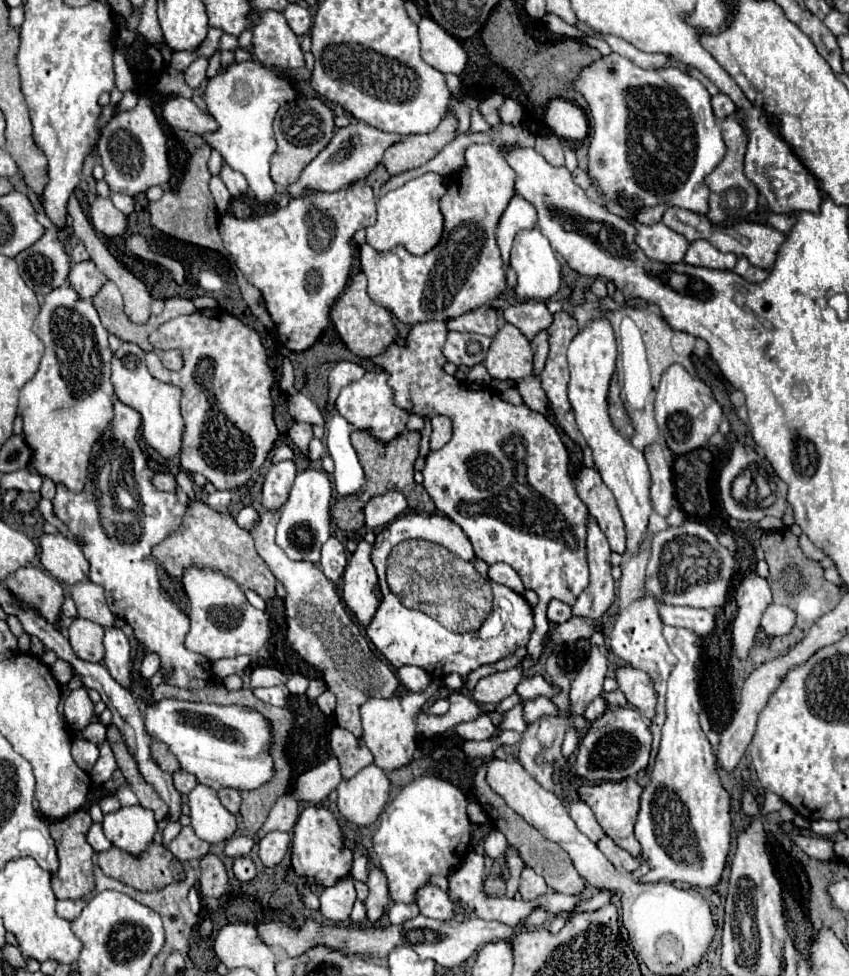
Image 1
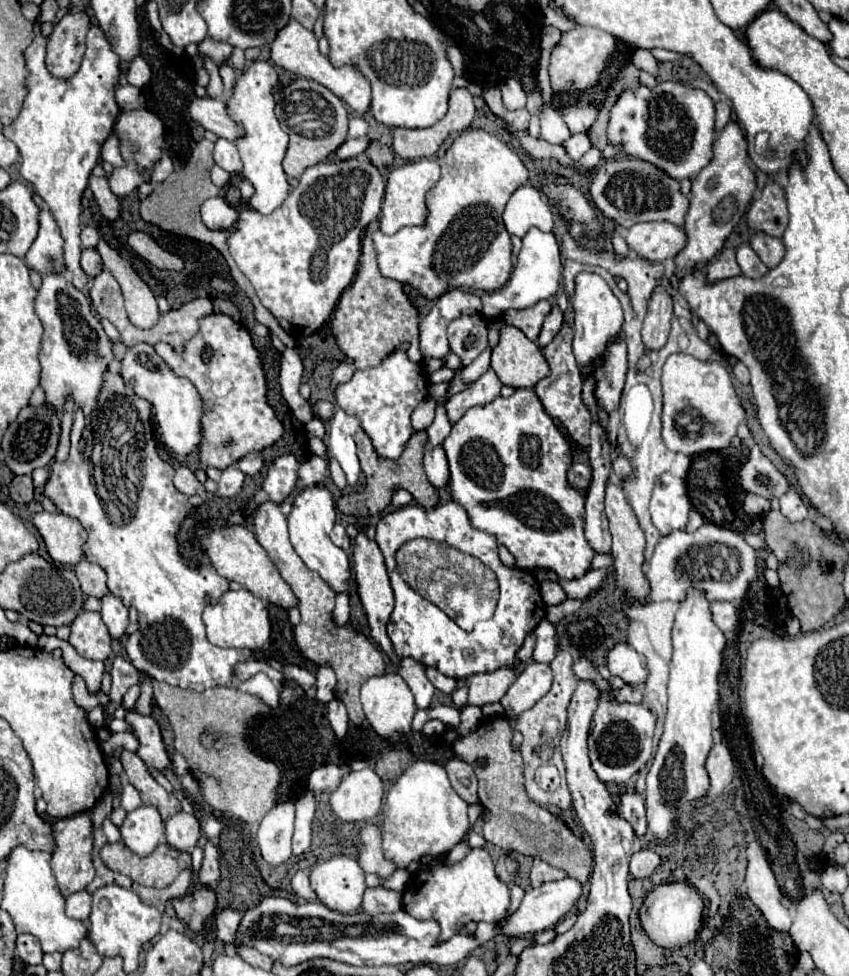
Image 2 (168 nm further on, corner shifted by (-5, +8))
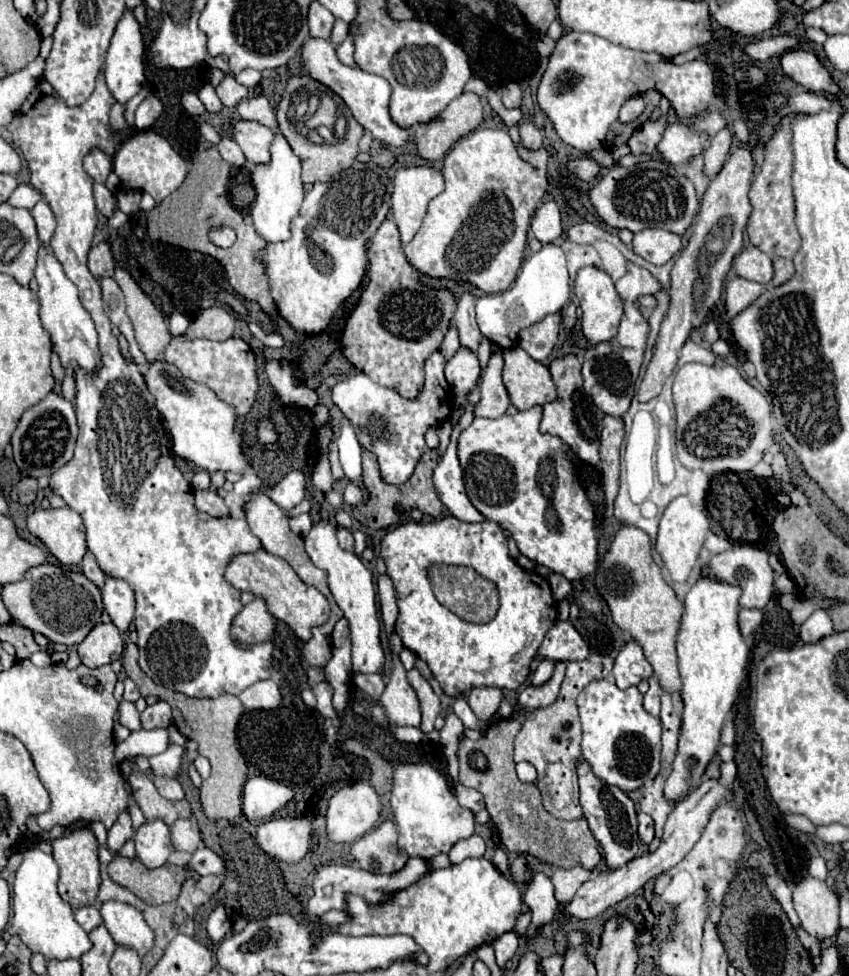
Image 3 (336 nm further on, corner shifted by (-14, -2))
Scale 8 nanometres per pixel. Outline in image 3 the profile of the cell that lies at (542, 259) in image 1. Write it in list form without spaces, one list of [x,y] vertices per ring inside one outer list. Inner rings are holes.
[[[544,244],[542,250],[530,254],[514,284],[500,294],[484,294],[476,300],[476,322],[480,332],[496,342],[500,348],[512,348],[522,328],[532,326],[546,314],[560,312],[570,302],[570,280],[566,270],[566,258],[558,244]]]

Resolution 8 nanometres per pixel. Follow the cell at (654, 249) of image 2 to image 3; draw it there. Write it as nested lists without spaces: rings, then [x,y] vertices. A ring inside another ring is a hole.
[[[646,228],[634,234],[632,250],[644,260],[656,266],[664,266],[668,260],[672,260],[682,250],[682,240],[678,234],[672,234],[668,230]]]

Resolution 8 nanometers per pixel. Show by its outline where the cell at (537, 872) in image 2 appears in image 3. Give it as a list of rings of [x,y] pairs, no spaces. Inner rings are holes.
[[[574,866],[570,870],[556,868],[554,874],[552,874],[552,884],[554,884],[556,900],[558,902],[570,902],[572,896],[576,894],[576,890],[582,886],[582,882],[586,882],[590,876],[594,876],[594,874],[584,870],[582,866]]]

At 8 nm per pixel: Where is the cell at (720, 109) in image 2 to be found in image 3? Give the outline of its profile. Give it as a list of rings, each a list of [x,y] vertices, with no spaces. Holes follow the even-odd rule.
[[[724,126],[712,140],[710,146],[704,152],[704,176],[714,178],[722,164],[726,162],[728,154],[730,154],[730,146],[732,146],[732,130],[728,126]]]

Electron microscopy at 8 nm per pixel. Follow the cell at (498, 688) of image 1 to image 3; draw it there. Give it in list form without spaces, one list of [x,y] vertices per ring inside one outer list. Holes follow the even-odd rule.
[[[472,688],[468,694],[468,704],[472,712],[478,716],[478,720],[482,722],[494,718],[502,700],[504,700],[504,694],[500,688]]]

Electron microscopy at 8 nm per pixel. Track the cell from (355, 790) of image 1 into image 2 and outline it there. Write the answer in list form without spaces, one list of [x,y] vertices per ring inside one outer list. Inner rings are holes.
[[[363,768],[341,780],[337,790],[329,794],[329,806],[335,816],[345,822],[363,822],[371,820],[379,812],[381,798],[381,778],[373,772],[373,768]]]

